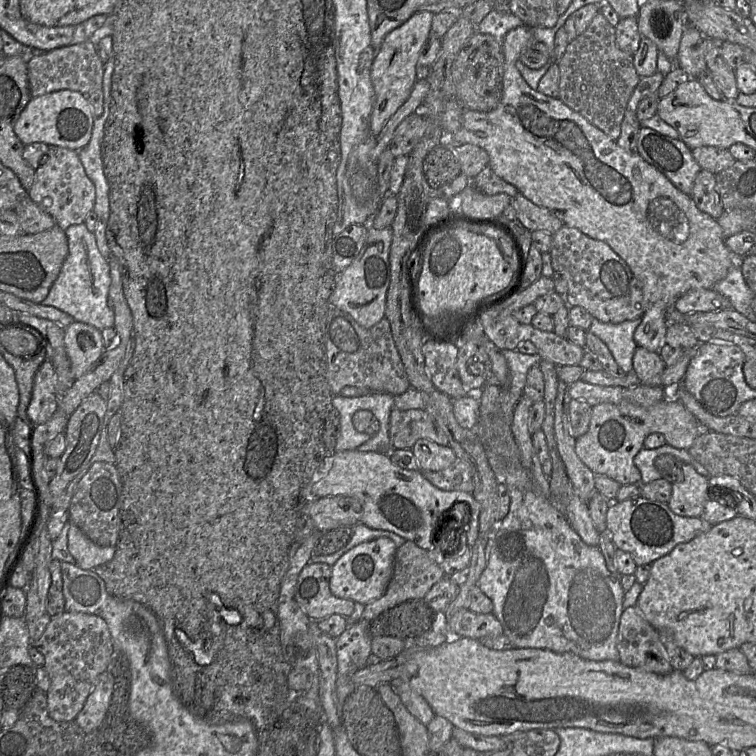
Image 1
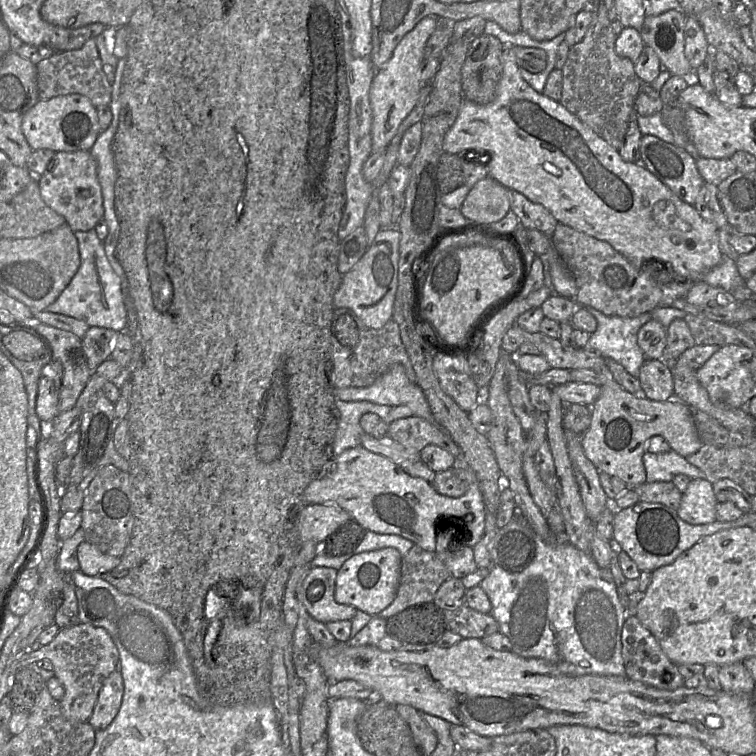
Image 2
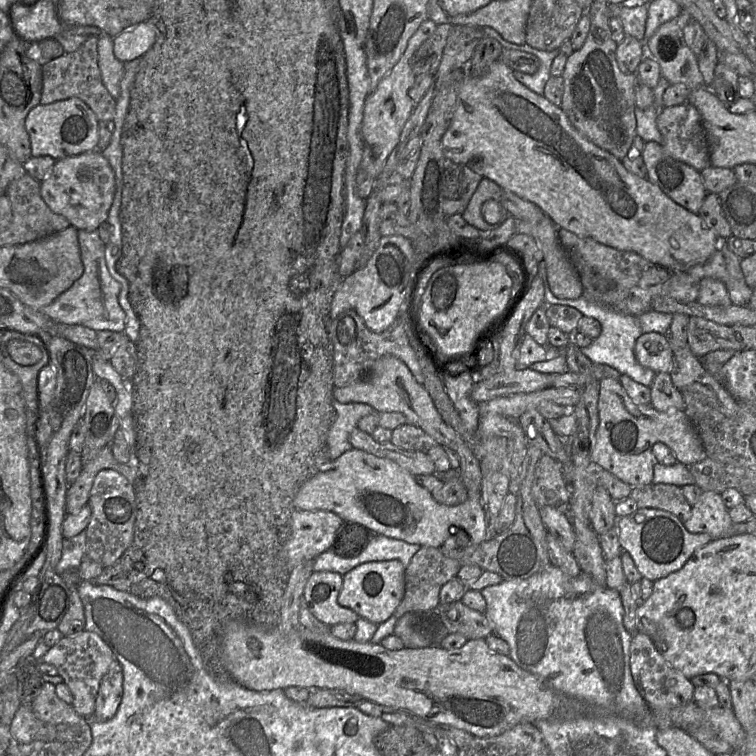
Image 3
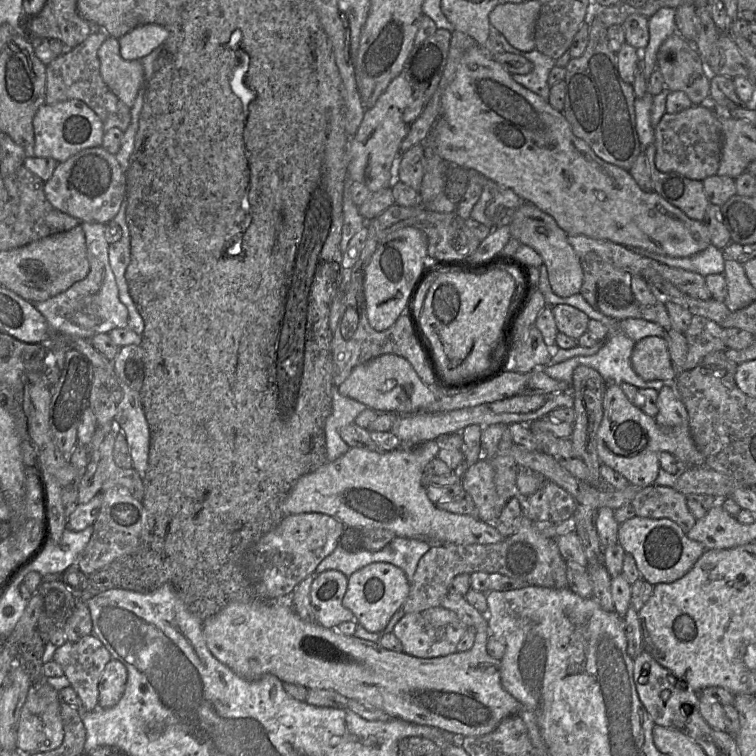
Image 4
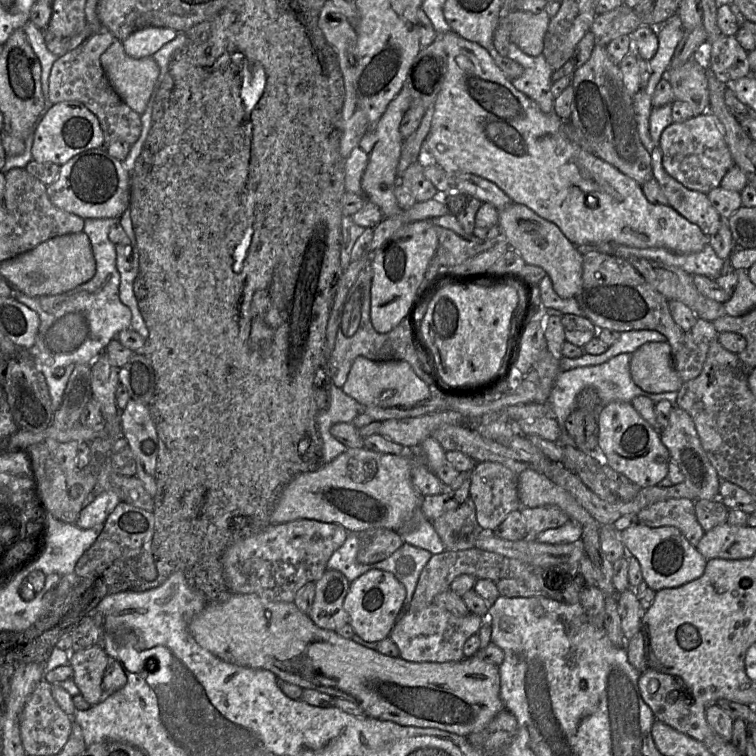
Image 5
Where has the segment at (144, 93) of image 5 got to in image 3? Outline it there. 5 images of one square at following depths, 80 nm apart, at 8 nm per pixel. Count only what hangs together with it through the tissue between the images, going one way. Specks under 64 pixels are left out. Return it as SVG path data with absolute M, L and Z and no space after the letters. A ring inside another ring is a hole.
M104 34L98 42L98 65L104 86L113 98L120 94L120 82L124 74L124 62L114 54L114 37Z

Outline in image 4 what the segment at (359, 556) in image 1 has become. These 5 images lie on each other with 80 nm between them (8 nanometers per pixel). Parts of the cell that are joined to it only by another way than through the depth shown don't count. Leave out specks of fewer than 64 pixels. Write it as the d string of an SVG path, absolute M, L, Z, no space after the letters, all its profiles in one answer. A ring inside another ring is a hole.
M373 563L348 577L342 605L353 613L357 624L371 633L381 633L392 616L402 608L409 589L410 584L400 568L389 563Z

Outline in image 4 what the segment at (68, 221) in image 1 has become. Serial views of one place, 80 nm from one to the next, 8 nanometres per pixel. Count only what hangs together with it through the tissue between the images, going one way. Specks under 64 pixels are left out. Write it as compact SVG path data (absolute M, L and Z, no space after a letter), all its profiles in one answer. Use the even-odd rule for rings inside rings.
M101 146L84 149L59 162L52 176L44 182L44 193L51 205L78 219L80 223L113 221L126 198L126 174L115 155Z

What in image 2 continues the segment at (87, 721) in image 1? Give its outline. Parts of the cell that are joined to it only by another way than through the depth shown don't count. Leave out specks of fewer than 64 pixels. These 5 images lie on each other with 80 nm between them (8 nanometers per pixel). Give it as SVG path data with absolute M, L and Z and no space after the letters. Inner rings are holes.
M116 669L104 680L93 713L88 720L95 730L103 730L112 723L121 707L123 693L122 674Z

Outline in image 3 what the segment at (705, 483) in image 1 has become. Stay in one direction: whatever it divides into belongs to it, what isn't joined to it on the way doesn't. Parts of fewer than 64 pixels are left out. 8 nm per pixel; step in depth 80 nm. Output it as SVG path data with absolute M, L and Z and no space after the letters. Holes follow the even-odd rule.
M703 491L684 525L690 533L706 533L713 539L734 535L728 510L719 493Z

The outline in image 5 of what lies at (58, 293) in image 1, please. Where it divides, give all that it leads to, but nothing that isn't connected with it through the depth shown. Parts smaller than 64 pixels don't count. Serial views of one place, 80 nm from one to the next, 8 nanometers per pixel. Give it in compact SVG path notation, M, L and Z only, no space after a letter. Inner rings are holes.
M87 218L84 219L84 233L89 237L93 255L96 262L96 272L87 282L74 289L50 296L30 297L12 288L12 297L35 311L40 319L40 325L35 343L31 348L32 355L37 369L44 375L48 385L53 414L58 408L65 389L65 381L59 381L54 370L59 367L67 367L72 364L91 364L105 350L106 346L113 339L116 339L119 332L130 328L131 311L119 298L120 275L116 267L116 249L114 243L108 238L108 233L114 224L119 223L119 218Z

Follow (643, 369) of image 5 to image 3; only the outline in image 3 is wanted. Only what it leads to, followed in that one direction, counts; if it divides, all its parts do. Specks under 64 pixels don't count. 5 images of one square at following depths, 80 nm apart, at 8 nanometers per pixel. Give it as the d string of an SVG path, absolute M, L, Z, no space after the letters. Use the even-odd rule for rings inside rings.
M642 333L635 342L634 355L641 366L655 373L669 373L671 370L672 350L668 335Z

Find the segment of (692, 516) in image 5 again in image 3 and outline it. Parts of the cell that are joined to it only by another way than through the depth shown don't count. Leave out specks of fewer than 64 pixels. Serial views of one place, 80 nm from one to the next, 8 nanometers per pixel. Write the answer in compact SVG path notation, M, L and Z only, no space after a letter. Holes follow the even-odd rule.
M648 484L633 487L630 495L638 508L655 508L675 515L683 524L691 517L692 507L681 488L672 484Z

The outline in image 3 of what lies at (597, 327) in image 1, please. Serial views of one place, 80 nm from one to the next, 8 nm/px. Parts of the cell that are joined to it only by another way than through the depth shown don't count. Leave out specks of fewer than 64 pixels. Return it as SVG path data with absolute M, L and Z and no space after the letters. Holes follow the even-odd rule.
M543 260L537 263L537 274L541 277L544 286L544 301L547 304L559 304L574 307L584 316L591 317L601 325L600 335L592 340L591 344L585 348L580 348L584 356L592 363L608 365L620 374L625 374L635 382L650 387L655 377L655 372L641 366L634 355L634 346L637 338L642 334L637 316L626 315L618 311L601 306L588 301L583 295L577 299L559 299L551 292L547 276L546 265Z

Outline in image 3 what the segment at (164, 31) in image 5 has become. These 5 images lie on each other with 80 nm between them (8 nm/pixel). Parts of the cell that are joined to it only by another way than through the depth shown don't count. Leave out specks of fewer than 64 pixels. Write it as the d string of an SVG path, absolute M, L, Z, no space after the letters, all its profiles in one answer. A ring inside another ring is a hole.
M153 21L136 24L114 37L114 54L126 63L141 58L155 43L157 28Z

